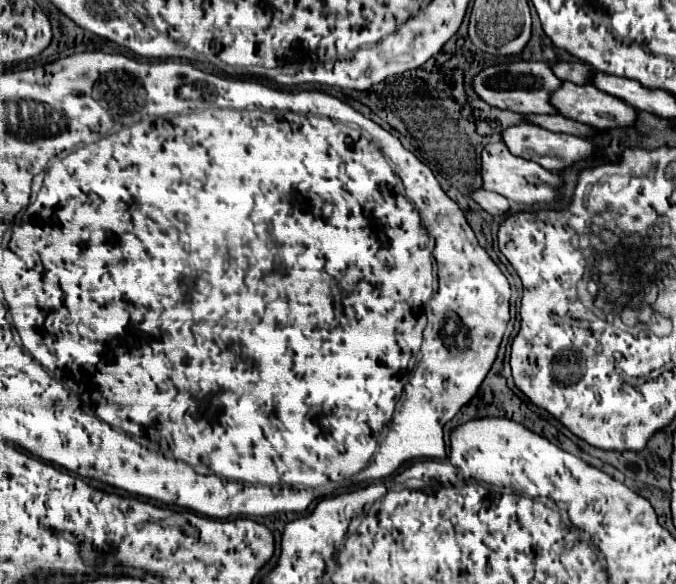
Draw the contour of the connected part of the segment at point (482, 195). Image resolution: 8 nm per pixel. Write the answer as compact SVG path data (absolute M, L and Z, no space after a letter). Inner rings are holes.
M476 190L472 192L472 198L492 216L502 216L510 210L510 204L504 196L496 194L496 192L488 192L488 190Z

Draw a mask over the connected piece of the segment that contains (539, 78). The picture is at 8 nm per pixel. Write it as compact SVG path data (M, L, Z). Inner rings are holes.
M512 62L484 68L474 78L476 94L490 106L520 112L520 114L558 114L550 102L552 94L562 86L562 80L546 62Z

